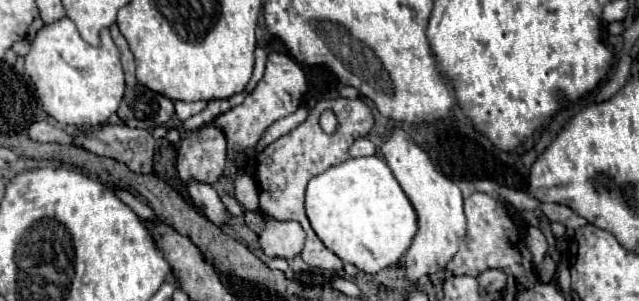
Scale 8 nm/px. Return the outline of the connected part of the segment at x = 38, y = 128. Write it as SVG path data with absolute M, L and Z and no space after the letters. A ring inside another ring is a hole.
M33 122L29 128L29 138L37 142L57 142L57 144L71 144L73 138L69 132L51 126L49 122Z

